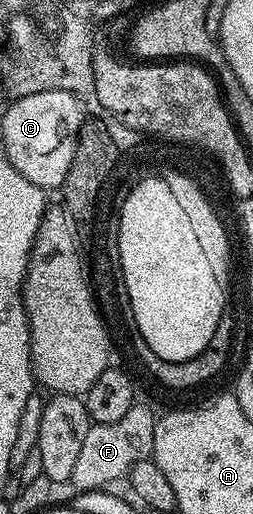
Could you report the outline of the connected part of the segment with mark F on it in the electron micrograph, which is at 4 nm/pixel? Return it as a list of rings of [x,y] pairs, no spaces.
[[[134,404],[127,416],[115,420],[115,424],[90,425],[87,436],[83,436],[79,456],[75,459],[72,485],[77,485],[83,492],[90,492],[112,487],[112,482],[120,478],[122,481],[135,464],[146,461],[152,455],[156,427],[155,414],[141,404]]]

